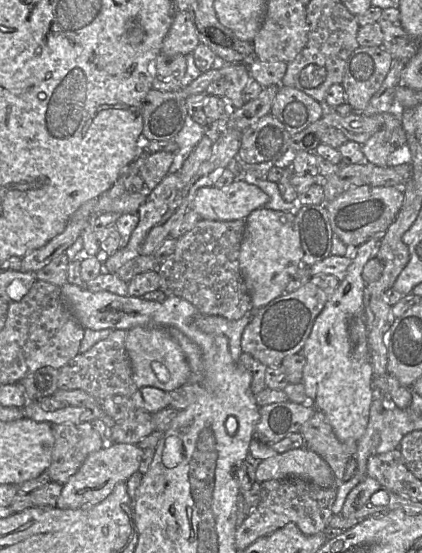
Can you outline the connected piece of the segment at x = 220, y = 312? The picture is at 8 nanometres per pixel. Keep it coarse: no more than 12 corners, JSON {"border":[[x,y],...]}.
{"border":[[200,219],[157,268],[159,290],[203,315],[253,309],[245,220]]}

